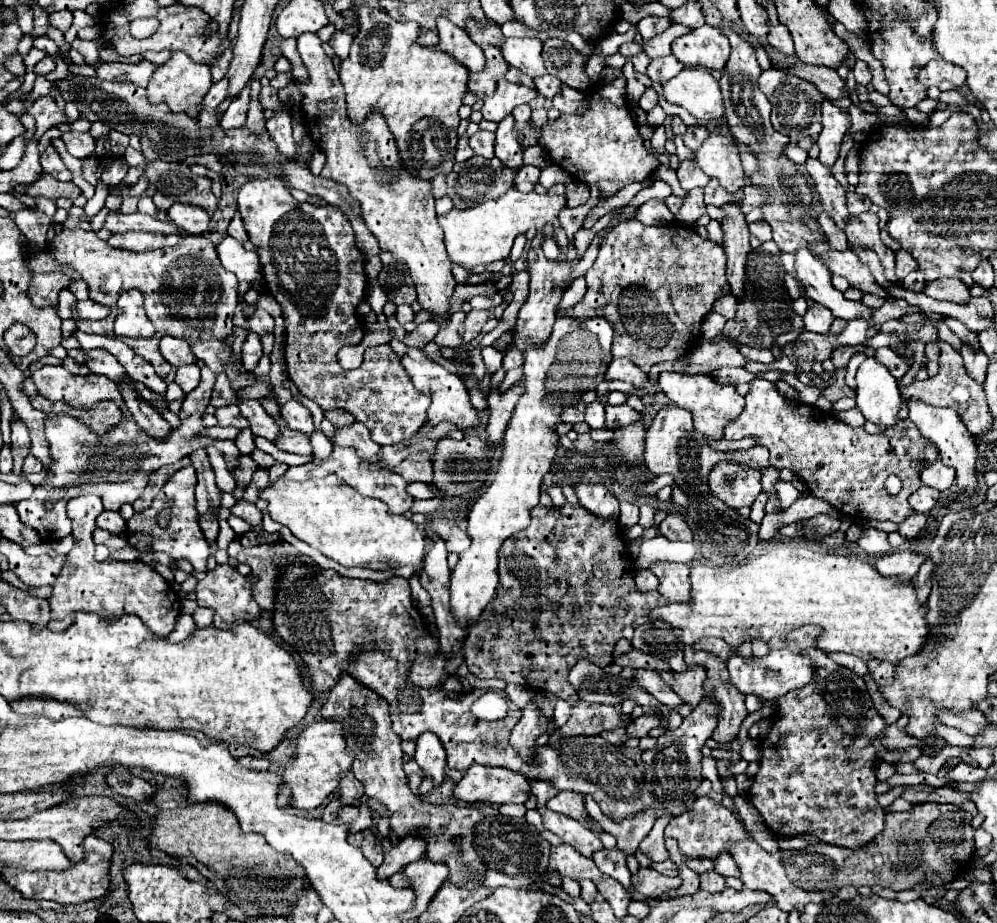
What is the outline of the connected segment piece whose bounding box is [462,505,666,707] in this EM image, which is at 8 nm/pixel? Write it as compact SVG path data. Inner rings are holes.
M538 505L532 511L530 527L526 531L522 531L522 533L516 533L506 543L502 543L502 549L500 549L498 555L500 555L500 563L498 563L500 585L498 585L496 595L490 601L490 605L482 611L482 617L478 621L474 621L474 625L470 625L470 629L468 629L466 641L462 645L462 653L466 657L466 665L468 665L470 673L474 677L478 677L478 679L498 677L498 679L504 679L506 683L516 683L516 685L522 685L526 689L548 691L548 693L554 693L556 697L568 701L572 707L578 703L578 695L574 693L574 687L568 683L568 673L570 673L572 665L576 665L580 659L588 659L588 661L592 661L598 667L610 665L612 663L614 645L618 643L618 639L622 639L622 629L626 625L638 627L638 625L642 625L646 621L652 621L650 619L650 611L654 607L666 605L666 601L664 601L664 597L660 593L640 593L636 589L636 585L634 585L634 569L632 569L632 563L630 563L630 557L628 557L628 549L626 549L626 541L624 541L624 537L620 533L618 523L614 519L606 519L606 521L598 519L590 511L586 511L584 507L572 507L572 505L566 505L566 507L542 507L542 505ZM570 587L573 587L573 592L567 592Z

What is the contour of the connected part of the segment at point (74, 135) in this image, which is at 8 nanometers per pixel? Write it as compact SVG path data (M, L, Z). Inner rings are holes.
M68 131L62 133L62 139L70 151L70 155L74 155L76 159L86 159L90 155L94 155L94 139L90 133L78 133L78 131Z

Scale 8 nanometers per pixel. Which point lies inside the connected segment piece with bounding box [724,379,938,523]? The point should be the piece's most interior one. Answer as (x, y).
(845, 466)

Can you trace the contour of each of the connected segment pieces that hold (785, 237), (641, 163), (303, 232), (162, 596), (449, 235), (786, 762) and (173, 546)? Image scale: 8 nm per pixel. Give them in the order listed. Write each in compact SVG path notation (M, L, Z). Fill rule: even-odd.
M722 29L722 33L726 33L732 47L730 59L720 77L726 127L730 135L738 143L748 145L750 153L754 153L754 157L758 159L758 171L748 173L748 177L752 179L754 187L764 189L768 195L768 201L762 203L762 213L764 213L764 221L772 227L776 245L780 247L780 251L796 253L798 249L810 247L814 245L814 241L818 241L818 233L802 225L802 217L812 217L812 203L814 203L814 191L810 187L808 173L804 167L796 165L784 155L784 147L790 143L790 139L774 131L770 123L770 103L758 89L758 77L762 69L756 61L754 47L740 33L730 33L730 29Z
M618 77L616 81L600 87L590 87L590 105L580 117L560 117L542 129L540 145L550 153L552 161L568 171L574 179L586 183L588 187L598 187L600 193L612 197L618 189L628 183L644 181L650 173L660 167L660 161L646 151L644 139L626 107L626 81Z
M278 177L264 181L250 179L248 183L244 183L238 193L238 213L242 215L246 233L260 257L268 293L282 307L282 317L286 323L284 361L288 377L294 381L298 391L308 399L316 401L320 407L324 407L324 411L350 411L356 417L356 421L364 423L370 429L370 437L374 437L374 443L378 445L398 443L414 435L426 423L426 409L430 407L430 399L422 395L418 389L414 389L406 369L402 369L400 357L392 351L392 347L380 345L366 349L362 365L354 371L344 371L336 357L340 347L358 345L364 337L364 329L356 329L360 325L356 309L364 301L368 277L364 273L364 255L356 247L350 221L342 215L340 209L334 209L334 205L298 203L290 197L290 191ZM306 209L318 211L306 215Z
M84 495L68 501L68 517L72 519L72 537L74 547L66 555L66 561L54 581L54 593L48 599L52 609L50 631L64 631L74 623L74 613L96 613L102 619L118 619L120 615L138 615L144 625L154 631L158 637L166 637L174 631L176 619L182 609L180 595L166 585L166 581L142 561L98 562L94 559L94 541L92 533L96 529L96 517L104 511L100 497Z
M510 189L498 199L486 201L472 209L452 209L448 215L438 217L440 227L444 229L444 243L448 249L448 257L454 265L474 267L474 265L488 265L492 261L506 259L510 255L512 243L518 235L526 235L528 229L542 229L544 225L554 227L554 237L558 241L562 257L568 253L568 237L566 231L560 227L558 213L566 207L564 195L540 195L536 191L520 193Z
M808 649L810 657L818 667L810 685L786 693L778 699L778 717L772 721L768 737L762 741L760 773L754 777L750 787L750 801L762 815L764 823L778 837L792 837L810 833L822 843L858 849L870 843L884 829L884 809L876 803L876 761L878 753L884 751L878 733L886 729L884 719L872 705L862 677L846 667L836 665L820 649Z
M184 467L178 473L174 473L166 485L160 489L158 497L152 501L152 505L142 511L142 513L134 513L130 519L130 527L126 533L128 543L138 549L138 551L160 551L166 553L168 557L172 557L174 561L178 559L186 559L192 563L194 571L206 571L206 559L208 559L208 541L204 539L204 533L200 529L198 523L198 511L196 511L196 499L194 499L194 487L196 487L196 471L194 467ZM172 497L174 505L172 505L172 517L168 521L168 527L160 527L158 525L158 511L164 507L164 501Z

